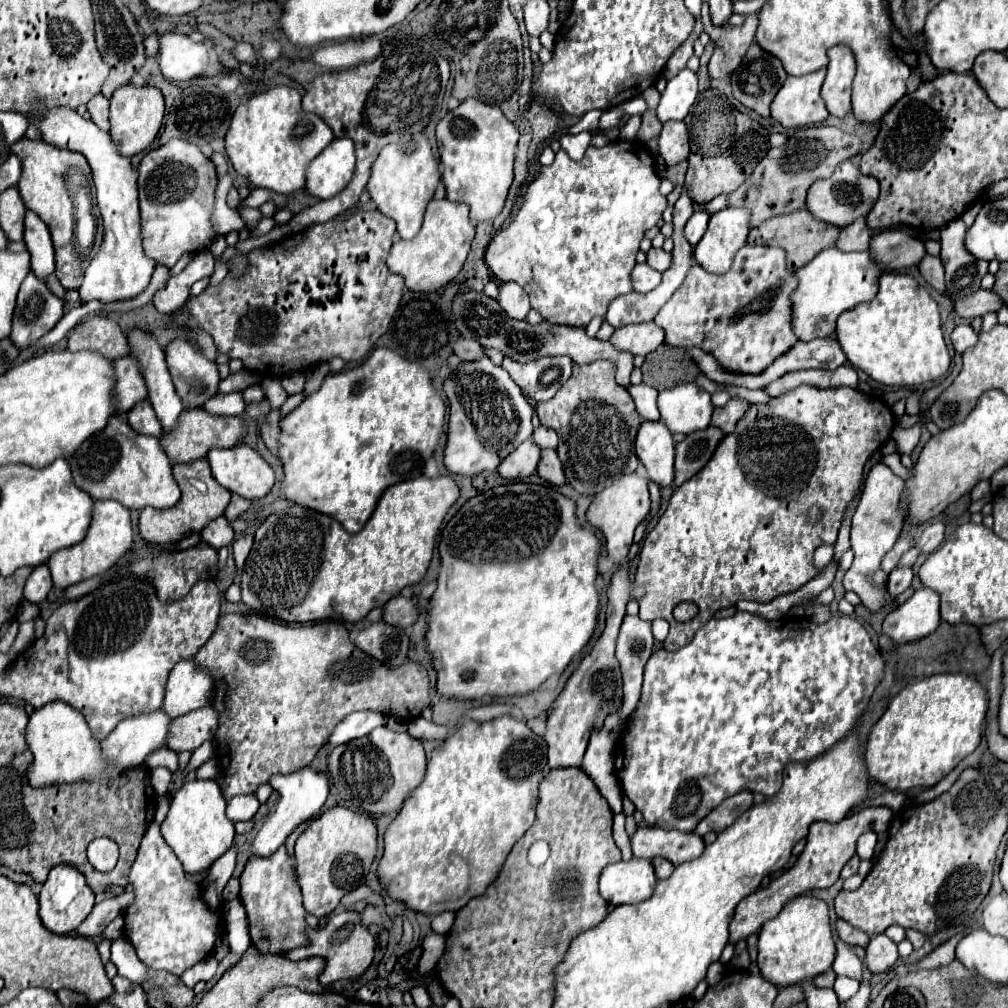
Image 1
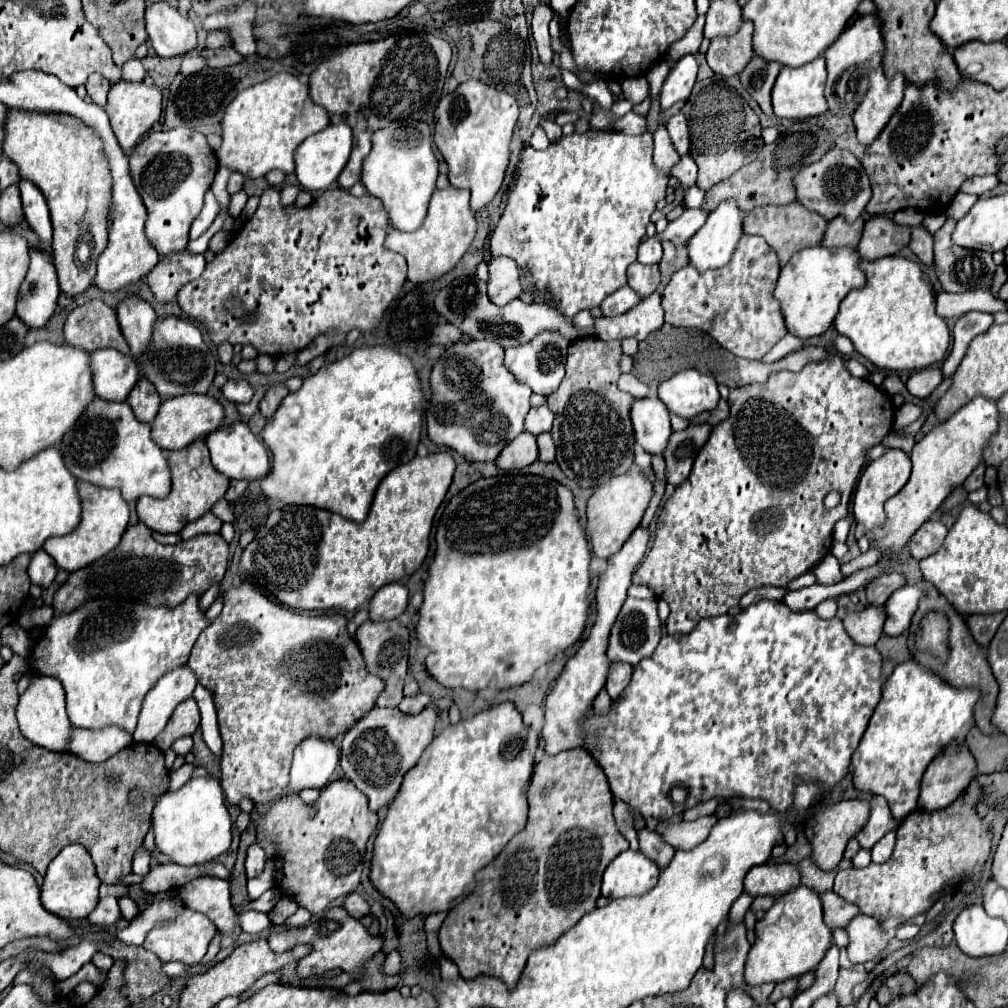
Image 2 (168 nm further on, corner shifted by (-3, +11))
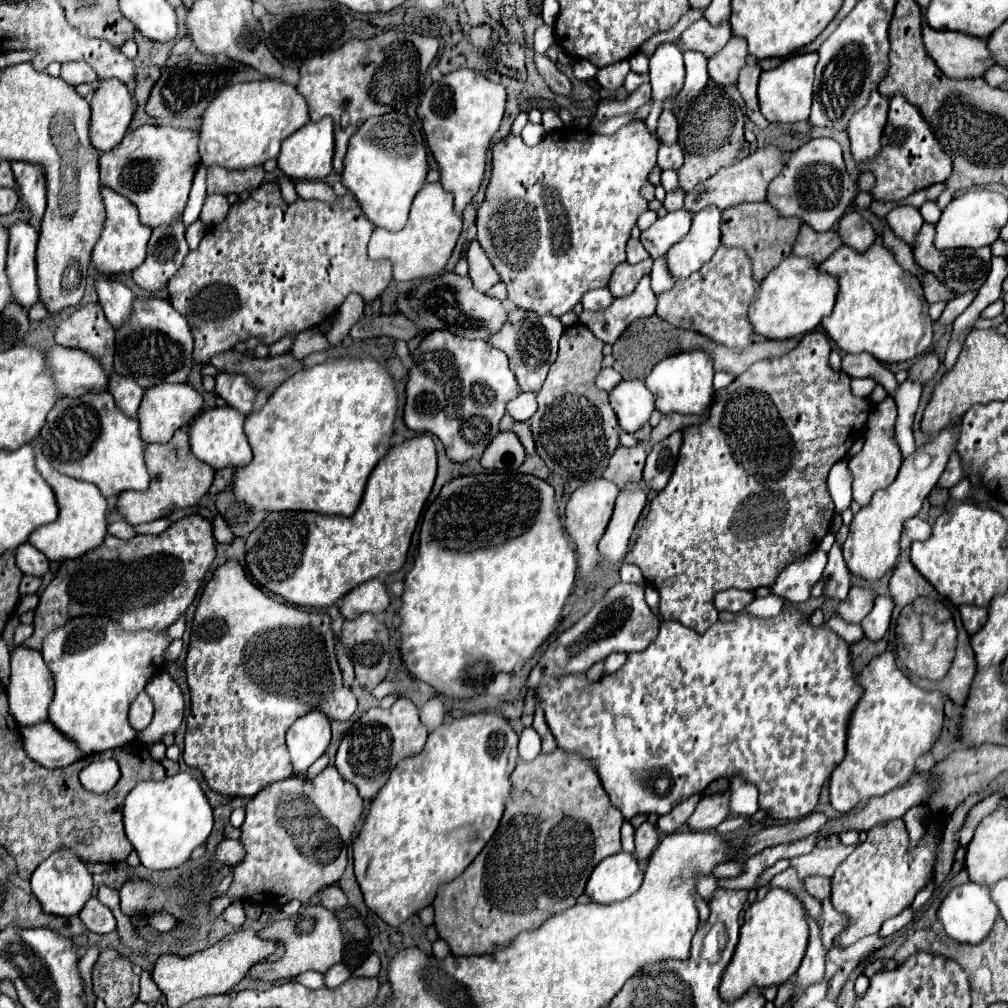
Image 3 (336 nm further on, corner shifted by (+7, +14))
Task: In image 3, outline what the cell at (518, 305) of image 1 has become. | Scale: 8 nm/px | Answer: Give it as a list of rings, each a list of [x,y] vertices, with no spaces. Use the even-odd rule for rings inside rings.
[[[478,241],[470,243],[470,247],[466,251],[466,261],[468,261],[468,269],[470,269],[470,279],[472,279],[474,287],[480,289],[482,293],[486,293],[494,283],[500,281],[496,269],[488,261],[488,257],[482,251]]]

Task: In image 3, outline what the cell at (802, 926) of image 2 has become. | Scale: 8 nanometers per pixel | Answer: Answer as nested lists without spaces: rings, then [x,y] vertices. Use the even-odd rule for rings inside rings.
[[[772,887],[762,901],[756,901],[746,909],[738,947],[720,981],[720,997],[724,1001],[736,1001],[750,987],[764,989],[770,985],[782,985],[798,971],[808,945],[808,923],[802,907],[804,905],[792,897],[790,891]]]

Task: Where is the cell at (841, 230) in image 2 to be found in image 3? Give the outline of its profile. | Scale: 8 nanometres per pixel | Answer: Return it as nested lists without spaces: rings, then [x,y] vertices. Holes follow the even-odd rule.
[[[802,225],[800,227],[800,233],[794,241],[794,247],[792,247],[792,255],[798,255],[798,257],[808,257],[812,263],[820,265],[824,259],[828,259],[838,247],[842,245],[840,237],[836,231],[824,231],[824,233],[818,233],[814,231],[812,227],[808,225]]]

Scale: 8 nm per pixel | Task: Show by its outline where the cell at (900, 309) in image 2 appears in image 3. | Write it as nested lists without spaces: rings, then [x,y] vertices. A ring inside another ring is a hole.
[[[872,243],[864,253],[842,245],[818,269],[834,275],[840,285],[834,311],[822,319],[822,327],[844,353],[870,353],[882,363],[898,363],[928,351],[932,343],[928,303],[910,281],[912,275],[896,263],[884,245]]]

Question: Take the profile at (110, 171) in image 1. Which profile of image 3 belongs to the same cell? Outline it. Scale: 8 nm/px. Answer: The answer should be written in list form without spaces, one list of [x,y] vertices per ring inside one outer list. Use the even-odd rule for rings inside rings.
[[[104,187],[102,199],[104,199],[104,209],[106,209],[106,219],[104,219],[102,235],[92,251],[92,263],[96,269],[100,269],[102,273],[108,273],[108,275],[134,271],[146,259],[146,243],[150,239],[152,229],[148,229],[148,225],[140,223],[138,209],[126,197]]]

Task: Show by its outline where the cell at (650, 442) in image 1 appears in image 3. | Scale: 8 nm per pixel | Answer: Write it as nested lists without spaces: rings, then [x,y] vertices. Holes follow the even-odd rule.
[[[620,381],[608,397],[620,427],[628,433],[638,431],[654,411],[654,397],[646,389],[644,381]]]

